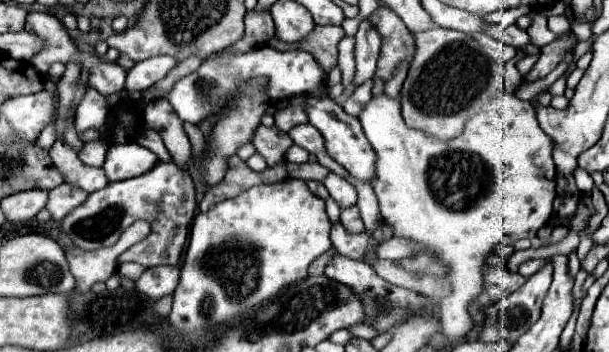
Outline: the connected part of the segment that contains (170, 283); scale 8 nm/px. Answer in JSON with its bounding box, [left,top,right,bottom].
[136,265,180,301]

